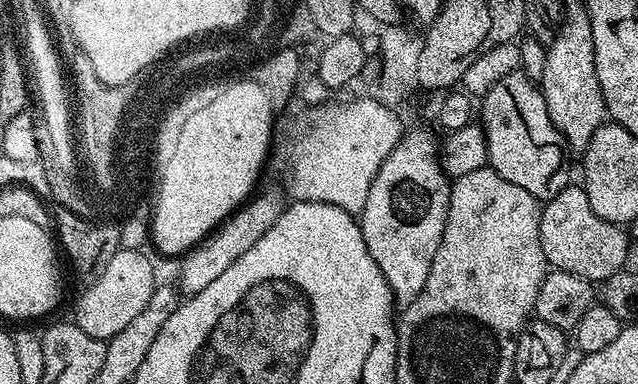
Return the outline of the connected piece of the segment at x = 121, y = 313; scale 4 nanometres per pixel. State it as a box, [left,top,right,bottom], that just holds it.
[75,248,155,342]

